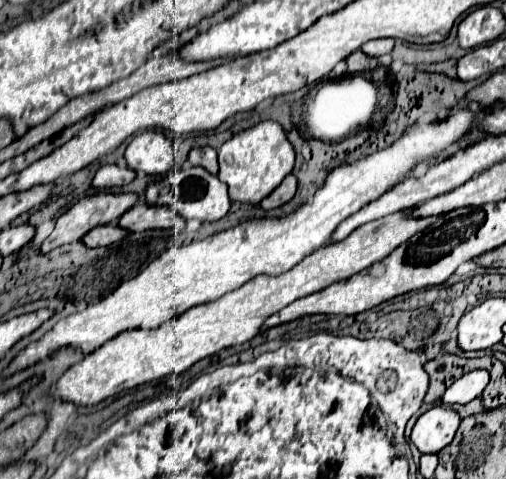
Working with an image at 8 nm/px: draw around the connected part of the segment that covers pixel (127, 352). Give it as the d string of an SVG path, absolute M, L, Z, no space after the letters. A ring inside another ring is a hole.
M409 209L391 213L389 217L357 227L343 241L323 245L313 255L305 257L305 261L299 261L293 269L281 273L281 277L255 277L249 285L241 285L241 289L235 289L213 303L195 305L185 311L185 315L165 321L165 325L159 325L157 329L129 329L129 333L113 337L113 341L95 349L81 363L69 367L53 387L53 395L73 401L75 405L95 405L123 389L137 387L169 373L183 373L203 357L253 339L261 333L265 321L285 305L381 261L381 257L387 257L393 249L397 249L397 245L409 241L413 233L427 229L431 221L437 221L437 217L411 217Z

